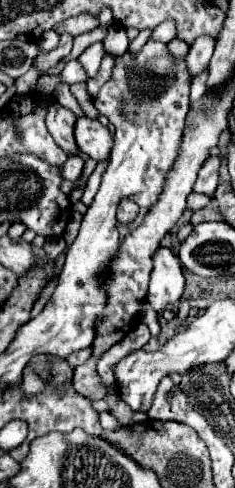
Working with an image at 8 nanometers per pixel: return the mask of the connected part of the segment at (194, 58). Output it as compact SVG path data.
M197 38L197 42L193 42L193 48L185 56L187 72L189 72L191 80L197 78L207 68L209 58L213 54L213 48L215 48L215 40L213 38Z

